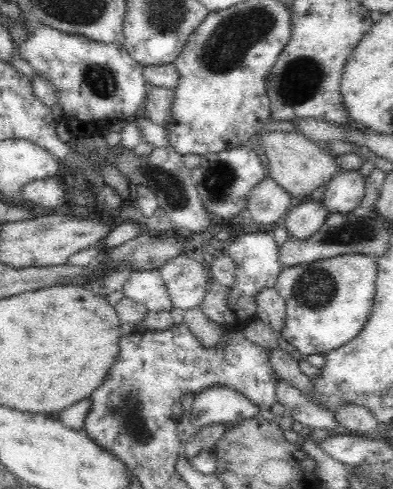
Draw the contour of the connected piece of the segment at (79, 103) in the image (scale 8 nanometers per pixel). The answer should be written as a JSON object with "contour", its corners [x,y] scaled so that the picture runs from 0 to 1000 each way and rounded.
{"contour":[[[81,41],[71,51],[71,74],[46,96],[48,112],[69,123],[109,162],[145,180],[142,200],[168,231],[165,243],[191,239],[206,252],[272,247],[277,254],[323,243],[344,243],[359,233],[359,219],[372,204],[377,174],[361,151],[359,131],[349,129],[318,100],[308,78],[265,90],[211,72],[178,70],[115,51],[99,41]]]}

